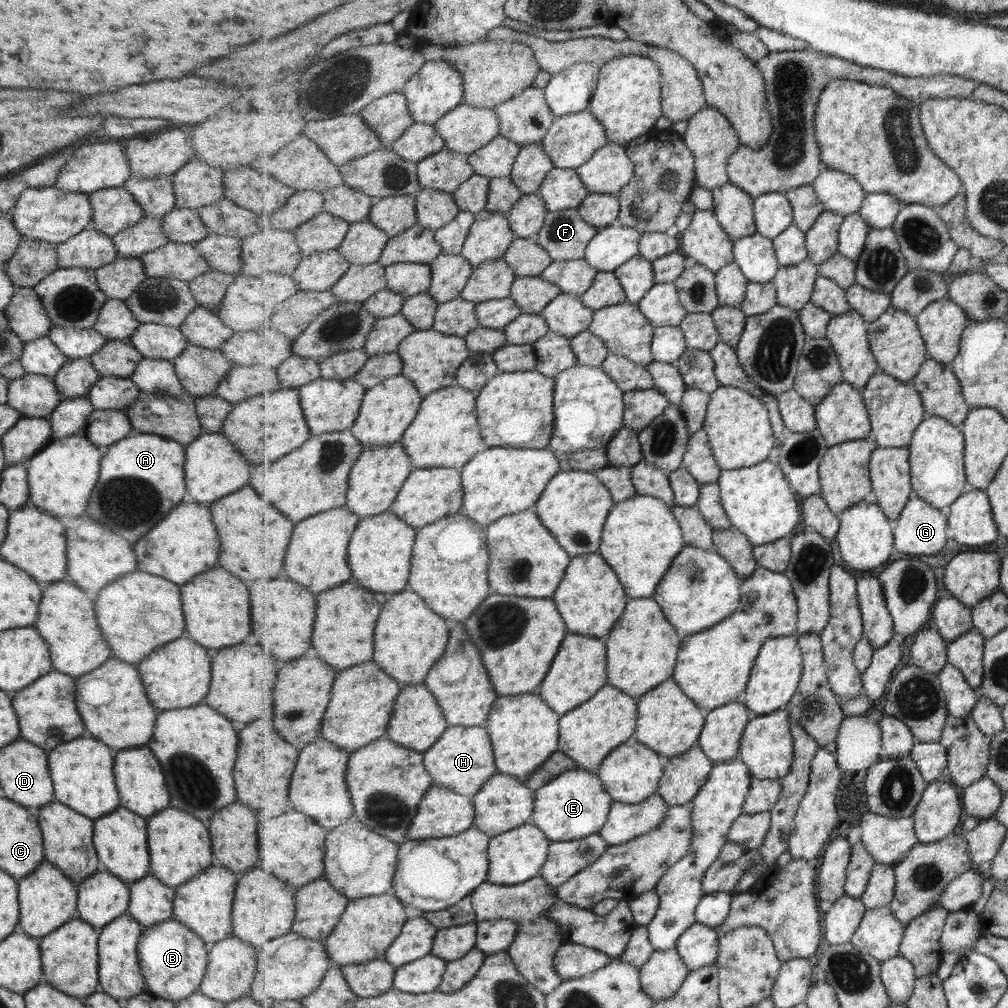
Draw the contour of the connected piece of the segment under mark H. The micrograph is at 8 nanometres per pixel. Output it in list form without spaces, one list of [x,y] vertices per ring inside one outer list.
[[[449,724],[443,736],[424,752],[424,765],[430,770],[435,784],[443,785],[472,800],[483,785],[497,772],[494,745],[487,728],[483,726],[453,726]]]

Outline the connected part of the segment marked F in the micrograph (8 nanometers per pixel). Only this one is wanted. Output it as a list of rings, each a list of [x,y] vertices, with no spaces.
[[[573,208],[550,212],[543,228],[534,239],[539,243],[539,246],[548,250],[551,258],[555,261],[579,260],[586,258],[587,247],[600,230],[601,227],[587,222],[582,214],[579,214],[578,209]]]

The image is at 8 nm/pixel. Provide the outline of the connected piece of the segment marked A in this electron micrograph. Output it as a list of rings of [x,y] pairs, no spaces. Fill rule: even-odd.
[[[132,433],[103,449],[99,461],[99,476],[89,493],[85,512],[89,518],[109,528],[129,544],[135,544],[147,530],[161,522],[171,508],[181,503],[186,490],[183,476],[184,446],[155,434]]]

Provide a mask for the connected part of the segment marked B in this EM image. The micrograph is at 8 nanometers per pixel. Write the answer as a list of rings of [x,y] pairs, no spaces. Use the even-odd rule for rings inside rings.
[[[173,918],[157,922],[153,926],[141,926],[136,955],[144,978],[145,992],[166,999],[167,1002],[181,1001],[197,992],[206,973],[207,952],[203,945],[199,936]]]

